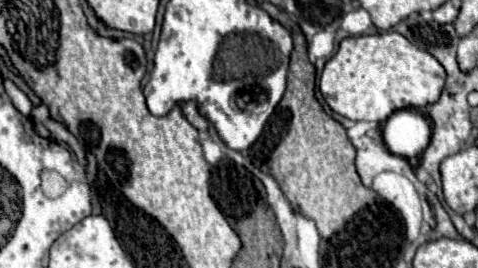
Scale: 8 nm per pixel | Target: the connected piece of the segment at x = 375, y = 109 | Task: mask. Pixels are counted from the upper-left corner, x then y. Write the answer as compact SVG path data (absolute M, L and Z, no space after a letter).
M391 31L391 33L379 33L379 35L359 35L359 37L347 37L339 43L339 51L327 61L319 89L327 101L327 105L353 121L373 121L383 123L393 111L397 109L427 109L429 103L437 103L443 89L445 89L447 73L445 67L427 51L417 49L413 43L409 43L403 35Z

